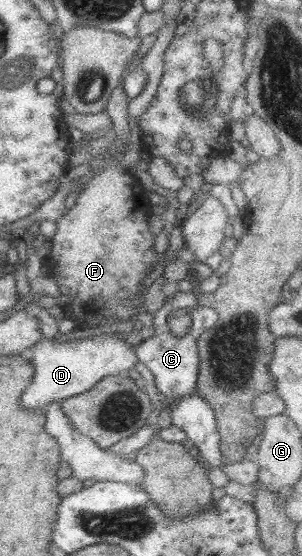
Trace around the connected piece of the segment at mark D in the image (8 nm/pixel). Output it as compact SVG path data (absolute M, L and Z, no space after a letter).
M120 332L98 333L97 336L65 341L62 344L56 339L42 337L21 355L34 368L32 383L24 390L21 399L23 406L32 410L45 410L49 403L80 395L94 387L103 377L122 373L126 369L133 371L139 361Z

